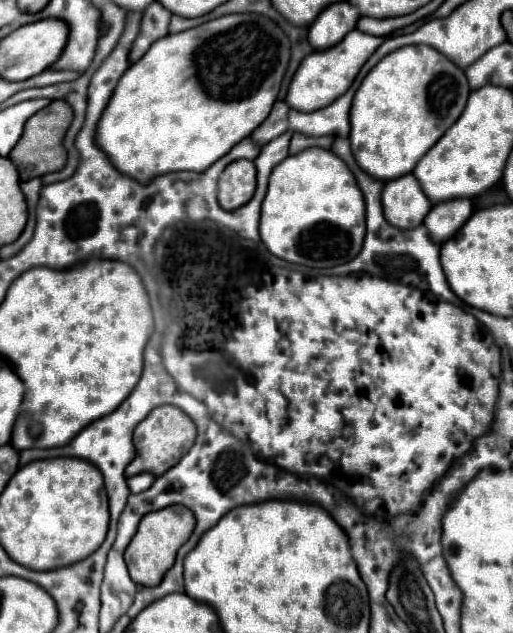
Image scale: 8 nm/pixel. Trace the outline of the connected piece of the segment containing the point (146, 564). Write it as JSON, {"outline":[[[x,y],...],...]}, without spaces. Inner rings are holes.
{"outline":[[[169,505],[165,509],[147,513],[141,519],[135,537],[131,539],[131,543],[125,549],[125,563],[129,567],[131,579],[139,585],[145,585],[145,587],[159,585],[163,575],[171,569],[171,565],[175,561],[177,549],[193,533],[193,527],[195,527],[195,517],[193,517],[191,509],[187,509],[185,505]]]}

